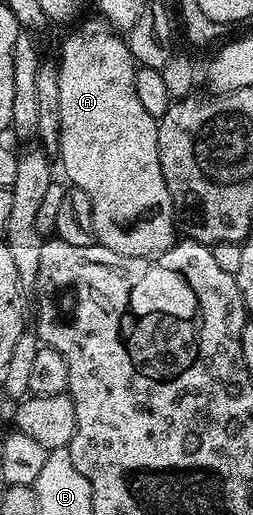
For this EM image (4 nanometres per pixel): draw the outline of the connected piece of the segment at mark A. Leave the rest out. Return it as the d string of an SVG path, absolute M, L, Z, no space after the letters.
M101 17L93 18L83 18L74 27L79 26L63 41L62 60L56 63L58 80L60 81L60 133L58 134L58 154L56 159L57 162L62 162L62 171L70 178L69 182L75 187L84 189L84 193L88 193L88 201L92 201L94 238L101 246L112 249L121 255L130 255L132 257L161 255L163 251L174 246L176 242L176 236L174 236L174 227L176 231L176 212L172 197L168 193L168 185L164 181L164 173L160 169L160 157L158 156L158 120L152 118L145 111L144 105L140 105L140 97L136 97L136 77L134 76L136 64L134 58L130 56L129 42L119 32L115 31L105 19Z

